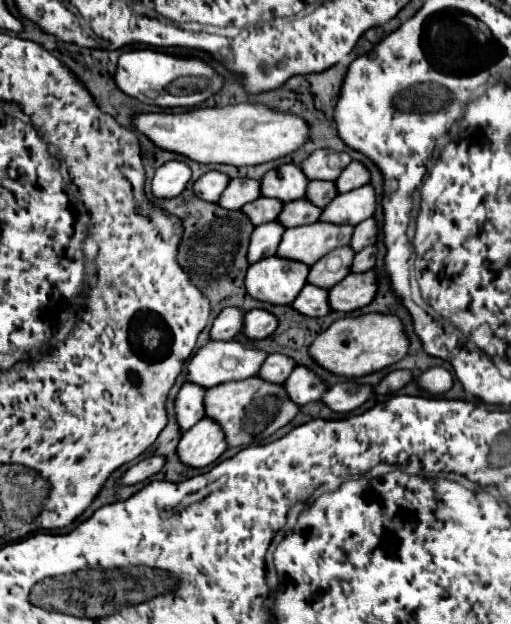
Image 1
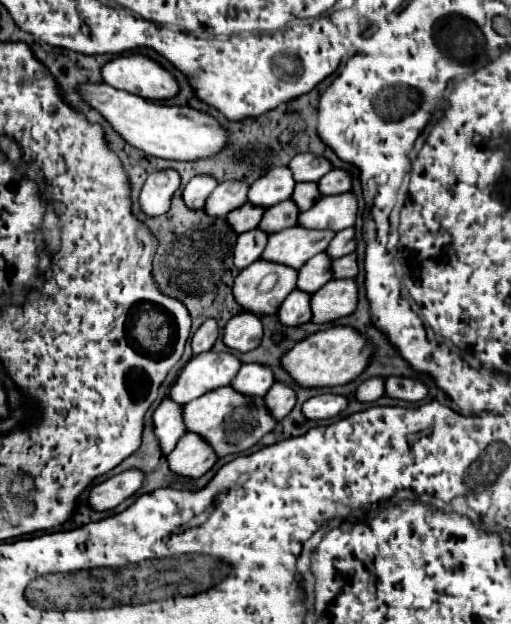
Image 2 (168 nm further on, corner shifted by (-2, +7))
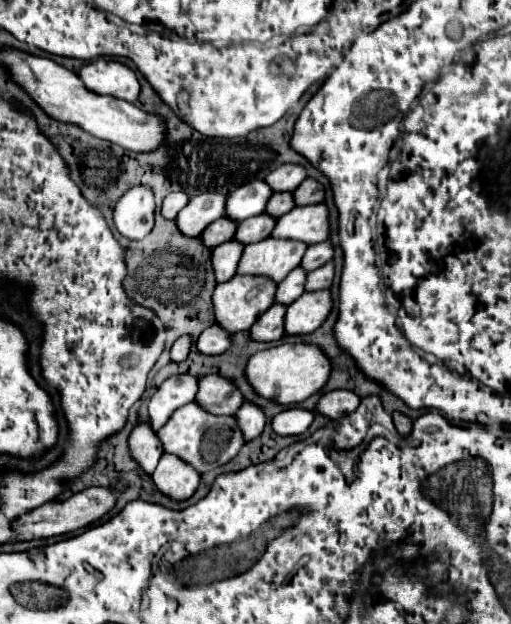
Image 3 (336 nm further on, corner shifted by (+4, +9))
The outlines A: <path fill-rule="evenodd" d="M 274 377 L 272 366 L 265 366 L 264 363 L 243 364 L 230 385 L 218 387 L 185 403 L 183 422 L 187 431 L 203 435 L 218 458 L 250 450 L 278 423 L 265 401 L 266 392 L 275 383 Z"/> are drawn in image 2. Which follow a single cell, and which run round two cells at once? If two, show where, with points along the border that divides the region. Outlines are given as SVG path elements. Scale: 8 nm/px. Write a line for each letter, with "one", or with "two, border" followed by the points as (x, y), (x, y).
A: two, border (230, 385), (251, 397), (264, 396)

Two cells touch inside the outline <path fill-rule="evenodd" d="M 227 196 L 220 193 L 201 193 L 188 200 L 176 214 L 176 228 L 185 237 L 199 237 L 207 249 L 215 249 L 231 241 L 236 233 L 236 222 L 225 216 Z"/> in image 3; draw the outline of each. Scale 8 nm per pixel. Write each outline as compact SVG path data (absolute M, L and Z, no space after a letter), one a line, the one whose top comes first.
M201 193L188 200L188 204L176 214L176 228L185 237L199 237L210 223L225 216L227 196L220 193Z
M222 216L220 219L210 223L206 229L203 229L199 239L204 246L207 246L207 249L212 250L225 243L225 241L231 241L236 233L236 227L236 222L226 216Z

